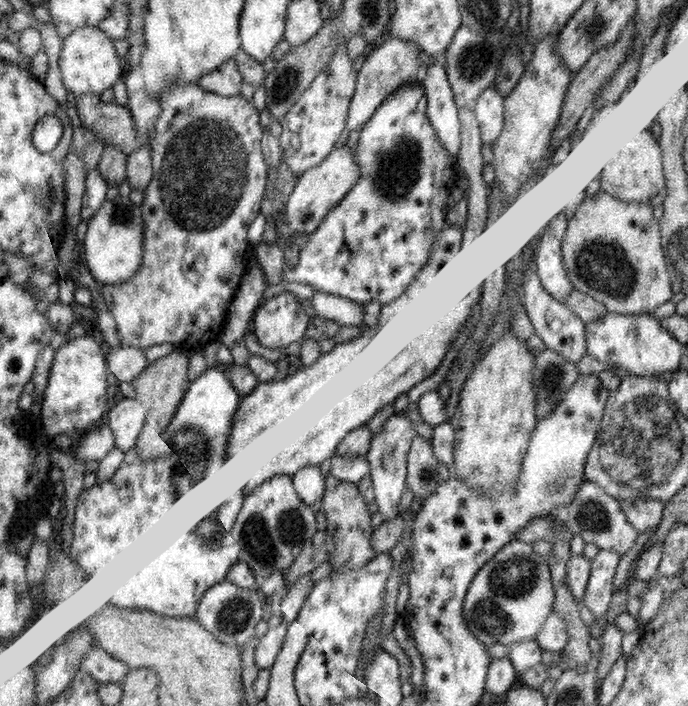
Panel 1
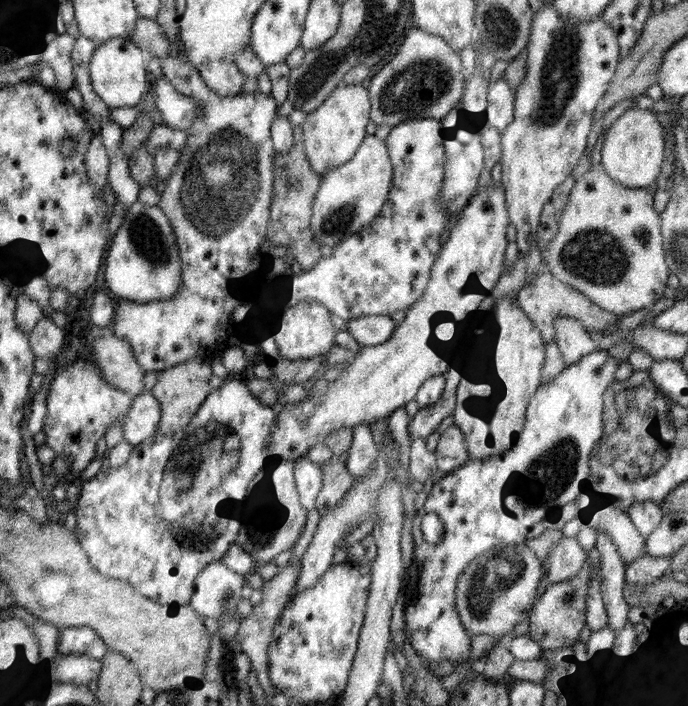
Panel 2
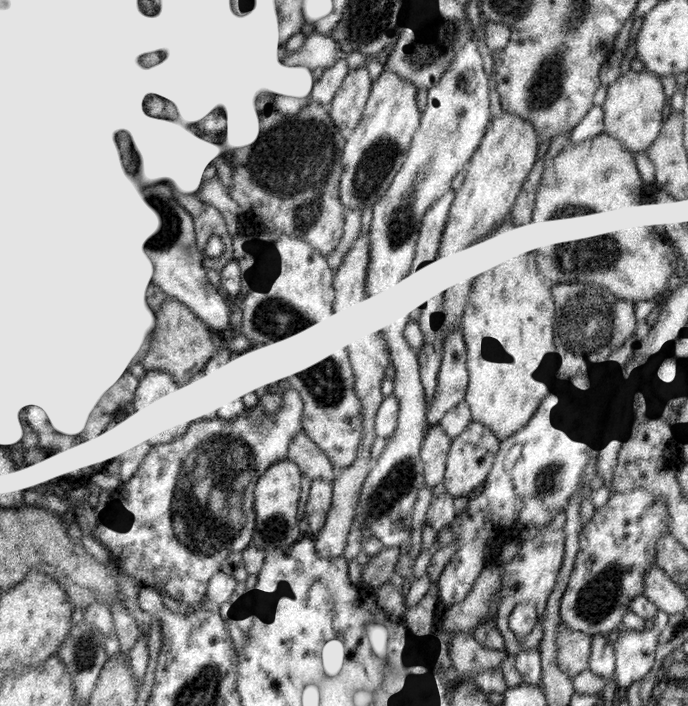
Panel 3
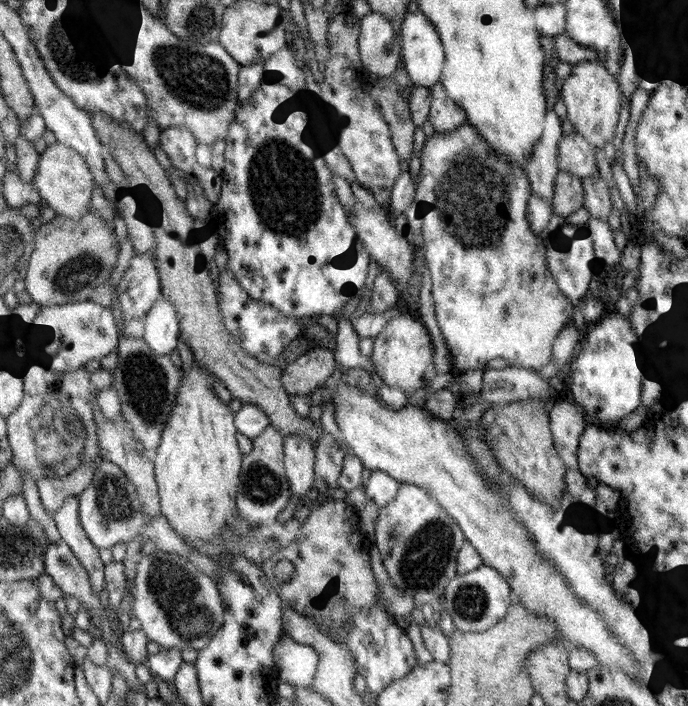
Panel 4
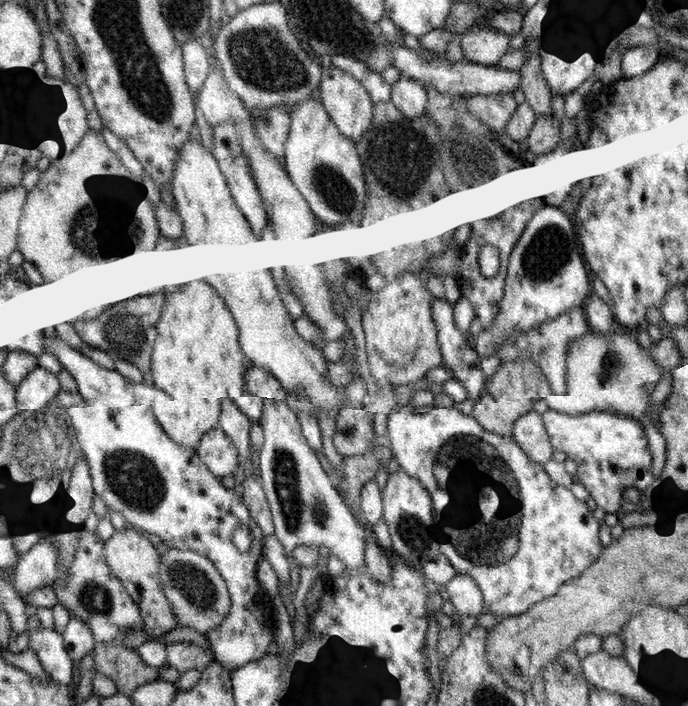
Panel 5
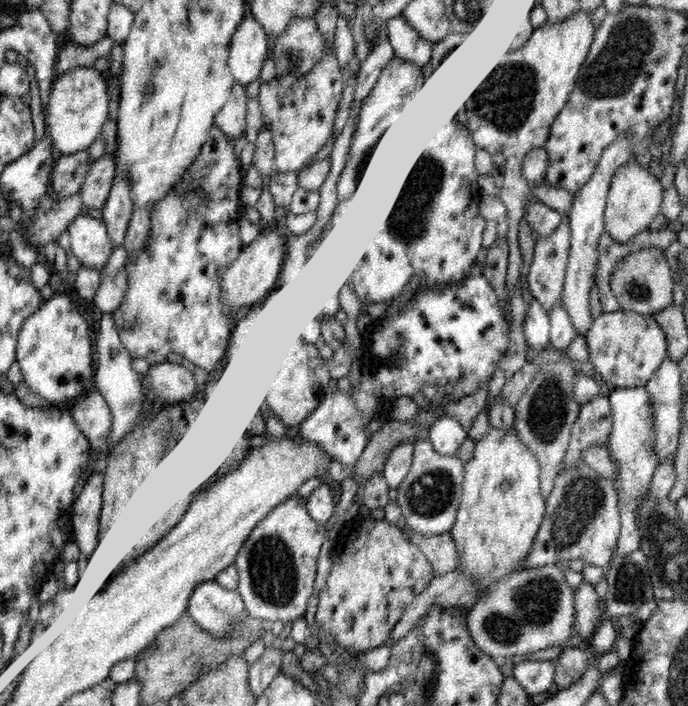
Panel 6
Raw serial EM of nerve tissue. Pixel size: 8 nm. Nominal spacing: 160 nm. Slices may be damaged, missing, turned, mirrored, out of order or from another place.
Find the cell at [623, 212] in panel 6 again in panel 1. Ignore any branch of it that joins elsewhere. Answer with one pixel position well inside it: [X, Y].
[631, 169]

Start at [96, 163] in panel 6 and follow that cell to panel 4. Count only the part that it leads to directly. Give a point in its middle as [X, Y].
[567, 197]

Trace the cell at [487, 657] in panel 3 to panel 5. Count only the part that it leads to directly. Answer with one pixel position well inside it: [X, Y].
[183, 657]

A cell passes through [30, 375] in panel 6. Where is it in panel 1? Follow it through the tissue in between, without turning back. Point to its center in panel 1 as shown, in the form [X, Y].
[74, 397]

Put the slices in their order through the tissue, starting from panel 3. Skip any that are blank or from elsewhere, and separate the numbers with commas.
3, 5, 2, 1, 4, 6

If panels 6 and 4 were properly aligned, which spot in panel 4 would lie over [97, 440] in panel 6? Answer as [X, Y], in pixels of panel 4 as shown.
[577, 450]

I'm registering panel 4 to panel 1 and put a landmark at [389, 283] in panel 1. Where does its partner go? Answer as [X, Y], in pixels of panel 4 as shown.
[282, 303]

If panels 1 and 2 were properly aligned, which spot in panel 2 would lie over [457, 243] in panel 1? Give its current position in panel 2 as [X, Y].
[474, 264]

